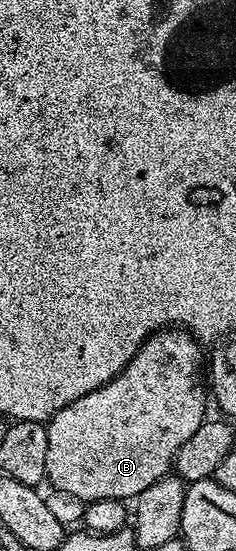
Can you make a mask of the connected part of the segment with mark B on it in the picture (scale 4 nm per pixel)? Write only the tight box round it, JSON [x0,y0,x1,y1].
[46,326,208,502]

